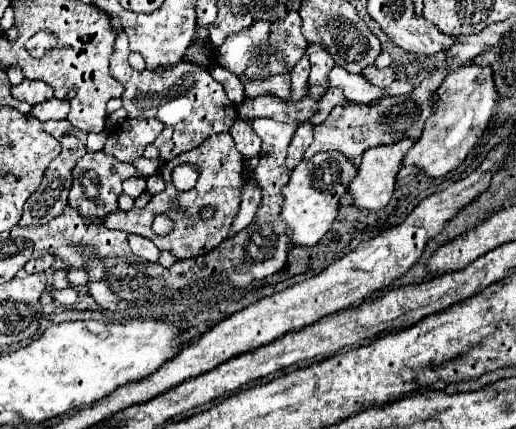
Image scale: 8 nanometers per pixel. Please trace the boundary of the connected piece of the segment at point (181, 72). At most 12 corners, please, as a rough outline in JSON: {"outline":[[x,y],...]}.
{"outline":[[120,32],[110,74],[128,118],[166,126],[162,162],[228,132],[238,118],[208,70],[128,64]]}

